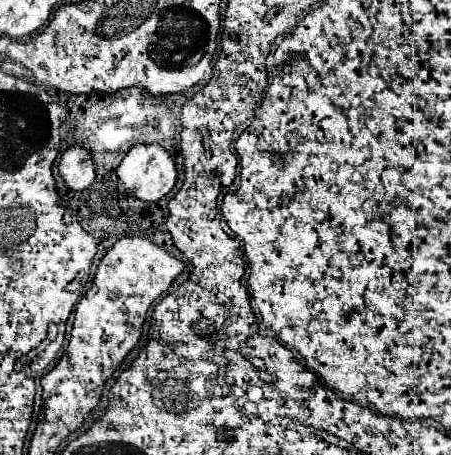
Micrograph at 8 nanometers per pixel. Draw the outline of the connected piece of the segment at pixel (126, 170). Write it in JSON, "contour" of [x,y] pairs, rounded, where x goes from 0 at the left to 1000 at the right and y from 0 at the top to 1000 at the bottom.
{"contour":[[[293,319],[257,371],[279,415],[310,442],[355,442],[390,407],[386,345],[355,319]]]}

